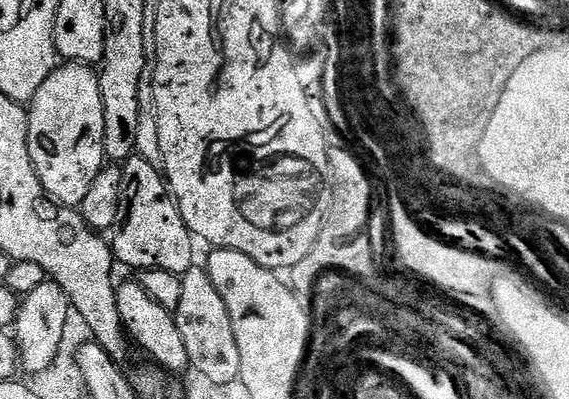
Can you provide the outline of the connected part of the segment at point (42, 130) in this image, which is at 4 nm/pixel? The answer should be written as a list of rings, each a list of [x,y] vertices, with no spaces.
[[[89,64],[58,65],[51,72],[51,76],[47,76],[47,80],[43,80],[39,84],[39,92],[33,94],[27,109],[29,111],[29,151],[31,152],[31,160],[35,164],[35,172],[43,184],[46,194],[54,202],[61,203],[62,206],[80,207],[83,196],[87,196],[87,192],[91,192],[91,183],[95,180],[95,176],[99,176],[101,167],[106,165],[107,162],[105,149],[103,148],[103,128],[105,125],[103,124],[103,96],[101,95],[101,80],[98,71]]]

